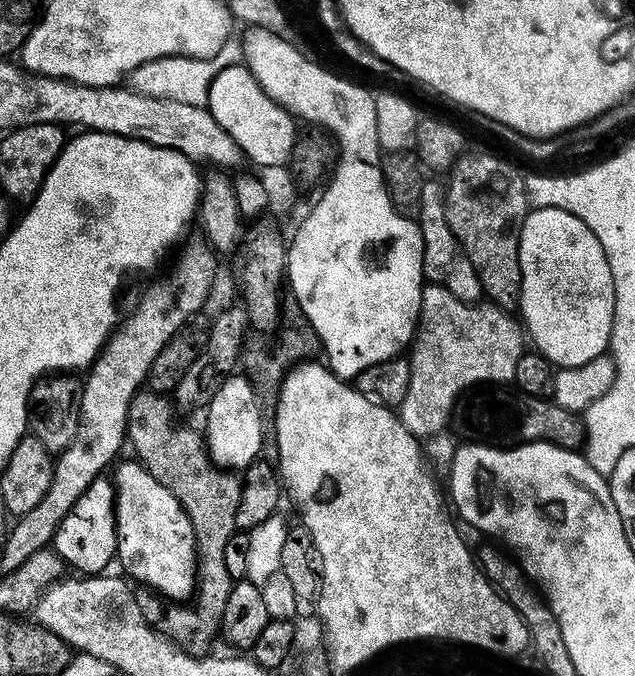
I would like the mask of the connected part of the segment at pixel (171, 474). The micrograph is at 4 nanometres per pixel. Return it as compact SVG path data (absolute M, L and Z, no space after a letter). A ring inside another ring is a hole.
M140 390L129 404L126 440L129 445L132 443L132 448L136 451L133 452L135 459L139 460L150 474L154 474L154 478L162 482L162 486L166 486L166 490L170 490L170 494L174 494L174 498L178 498L178 502L186 510L196 535L198 583L191 602L169 602L160 593L143 586L137 587L135 593L138 610L142 610L142 618L146 618L146 622L150 622L152 628L157 628L165 636L171 636L181 646L187 645L187 640L192 640L191 651L200 654L205 651L204 632L216 634L220 631L222 610L226 610L226 598L230 598L230 590L234 583L232 575L226 570L226 542L230 542L230 538L238 531L236 515L242 480L235 471L215 464L205 437L201 433L199 436L194 429L179 424L175 411L177 412L177 409L167 395L151 390Z

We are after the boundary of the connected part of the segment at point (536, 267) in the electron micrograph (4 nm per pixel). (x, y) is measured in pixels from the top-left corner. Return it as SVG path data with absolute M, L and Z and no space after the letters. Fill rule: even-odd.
M532 208L529 216L523 217L520 225L520 269L522 270L522 286L520 287L519 315L522 317L523 327L527 335L534 343L535 351L542 353L554 366L569 368L570 366L582 366L582 362L590 362L590 358L598 358L609 351L612 338L612 319L614 318L614 278L610 274L608 259L604 248L598 242L595 234L574 214L570 214L561 208Z

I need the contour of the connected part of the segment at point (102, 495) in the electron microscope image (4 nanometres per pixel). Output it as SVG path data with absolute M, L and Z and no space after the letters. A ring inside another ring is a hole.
M101 474L90 482L85 492L57 526L51 547L64 559L69 569L77 568L80 574L100 574L116 556L116 485L107 475Z

